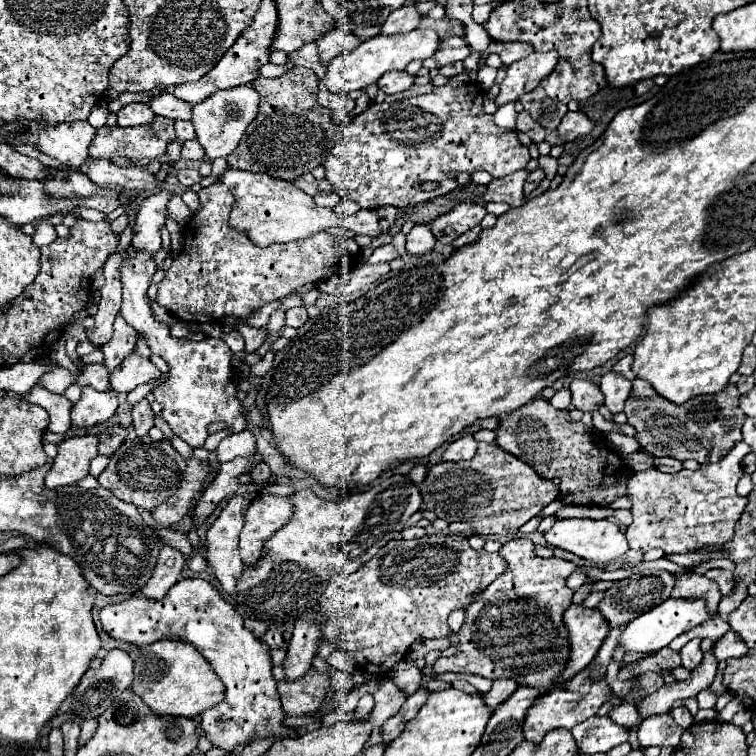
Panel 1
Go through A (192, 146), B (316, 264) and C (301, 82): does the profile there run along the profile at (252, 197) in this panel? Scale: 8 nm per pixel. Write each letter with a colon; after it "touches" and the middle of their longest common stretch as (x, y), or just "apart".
A: apart
B: touches (248, 234)
C: touches (261, 172)

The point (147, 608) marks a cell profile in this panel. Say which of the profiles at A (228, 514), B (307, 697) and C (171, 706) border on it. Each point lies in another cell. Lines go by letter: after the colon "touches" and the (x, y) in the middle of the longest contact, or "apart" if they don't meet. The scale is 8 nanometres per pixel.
A: touches (226, 597)
B: touches (279, 699)
C: touches (202, 657)

